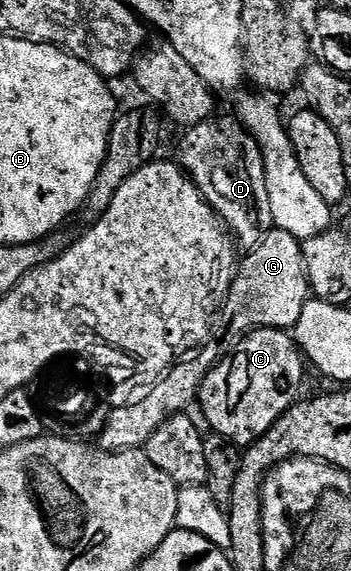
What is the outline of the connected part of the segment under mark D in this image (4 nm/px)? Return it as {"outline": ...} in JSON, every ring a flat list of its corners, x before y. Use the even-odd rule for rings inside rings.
{"outline":[[230,119,223,123,209,121,183,130,176,159,190,180,198,186,198,192,206,198,206,204,228,228,237,246,249,249,255,247,274,227,272,205,268,205,262,147,241,123]]}

